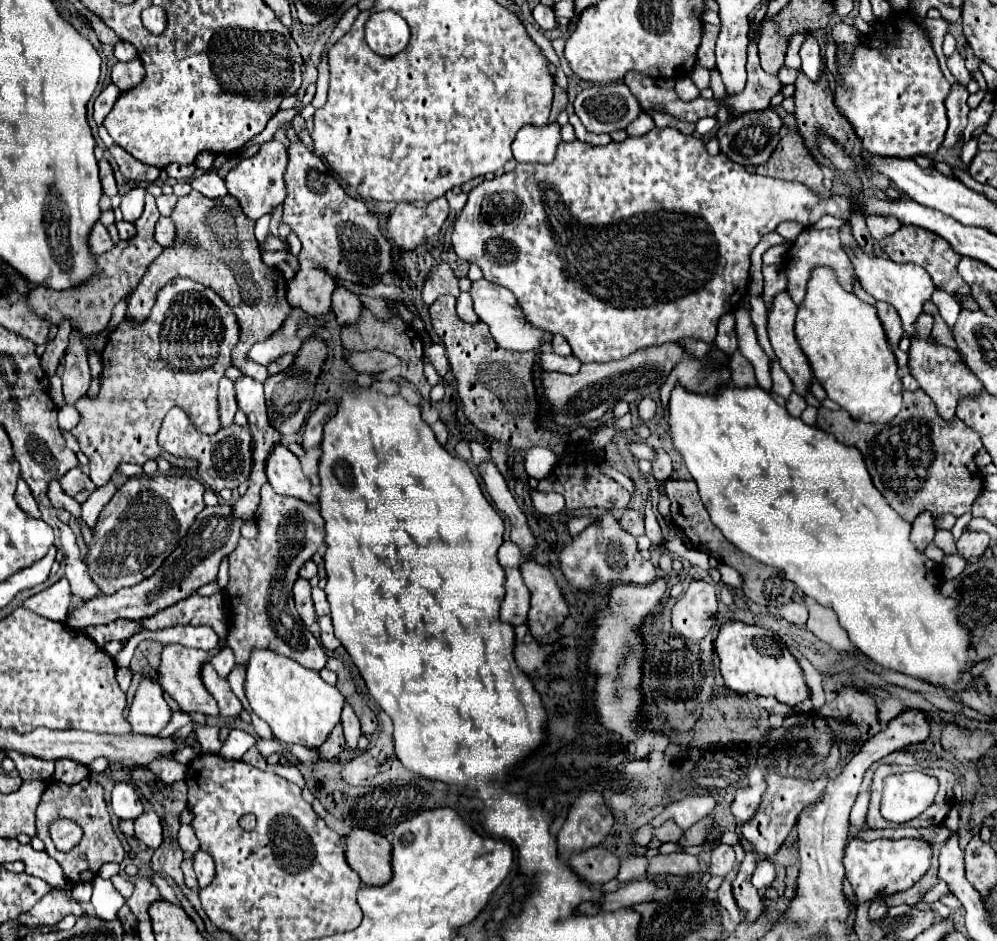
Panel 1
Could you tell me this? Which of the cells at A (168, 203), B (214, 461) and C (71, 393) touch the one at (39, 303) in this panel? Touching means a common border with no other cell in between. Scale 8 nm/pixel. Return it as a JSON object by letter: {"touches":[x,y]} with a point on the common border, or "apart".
{"A":{"touches":[156,207]},"B":"apart","C":{"touches":[78,331]}}

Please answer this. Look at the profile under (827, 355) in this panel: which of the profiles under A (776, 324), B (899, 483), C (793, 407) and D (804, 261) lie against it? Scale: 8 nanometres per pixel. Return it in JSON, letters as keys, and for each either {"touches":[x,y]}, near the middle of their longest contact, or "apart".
{"A":{"touches":[800,346]},"B":{"touches":[874,422]},"C":"apart","D":{"touches":[835,276]}}

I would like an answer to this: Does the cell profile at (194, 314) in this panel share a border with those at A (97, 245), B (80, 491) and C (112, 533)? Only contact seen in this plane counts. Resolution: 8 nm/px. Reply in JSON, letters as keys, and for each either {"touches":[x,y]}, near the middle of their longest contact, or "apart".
{"A":"apart","B":{"touches":[92,481]},"C":{"touches":[187,471]}}

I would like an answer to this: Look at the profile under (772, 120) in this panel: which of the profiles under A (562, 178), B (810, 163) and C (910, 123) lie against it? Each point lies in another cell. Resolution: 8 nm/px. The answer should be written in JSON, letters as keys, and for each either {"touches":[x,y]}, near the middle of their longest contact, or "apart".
{"A":{"touches":[731,160]},"B":{"touches":[773,149]},"C":"apart"}

